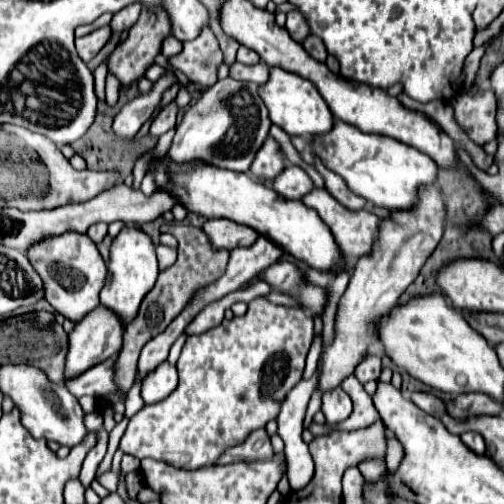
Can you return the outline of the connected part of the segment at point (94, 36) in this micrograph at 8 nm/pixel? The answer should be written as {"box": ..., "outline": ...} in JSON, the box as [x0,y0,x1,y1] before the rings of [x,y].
{"box":[75,26,111,62],"outline":[[[103,26],[83,38],[75,38],[75,46],[77,46],[77,52],[81,56],[83,62],[89,62],[91,58],[95,58],[99,54],[99,50],[107,44],[107,40],[111,38],[111,28],[109,26]]]}

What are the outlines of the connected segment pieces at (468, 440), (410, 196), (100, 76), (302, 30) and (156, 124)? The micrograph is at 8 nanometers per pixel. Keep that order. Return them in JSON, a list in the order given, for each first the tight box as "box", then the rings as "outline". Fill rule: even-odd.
[{"box":[463,432,485,454],"outline":[[[465,432],[463,434],[463,440],[465,440],[465,446],[477,454],[483,454],[485,452],[485,442],[483,438],[477,434],[477,432]]]},{"box":[313,120,437,210],"outline":[[[335,120],[325,136],[313,136],[313,154],[333,172],[337,172],[357,196],[389,210],[407,210],[417,204],[421,184],[431,184],[437,178],[437,164],[417,148],[409,148],[387,136],[369,136],[343,120]]]},{"box":[93,59,107,100],"outline":[[[107,59],[104,60],[93,72],[94,88],[99,100],[105,100],[105,83],[107,77]]]},{"box":[285,10,311,42],"outline":[[[293,10],[293,12],[287,14],[287,24],[285,24],[285,28],[289,30],[289,34],[291,34],[291,38],[293,38],[295,42],[303,42],[305,36],[311,34],[311,32],[309,32],[309,24],[305,24],[305,16],[301,16],[299,10]]]},{"box":[151,100,179,136],"outline":[[[171,100],[167,106],[163,106],[151,122],[151,136],[163,136],[167,130],[171,130],[177,120],[177,110],[179,108],[177,108],[175,100]]]}]

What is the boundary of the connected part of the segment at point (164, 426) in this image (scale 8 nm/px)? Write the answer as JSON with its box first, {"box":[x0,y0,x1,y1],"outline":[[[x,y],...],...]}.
{"box":[121,296,313,470],"outline":[[[257,296],[249,302],[243,316],[223,320],[219,326],[203,334],[189,336],[177,360],[179,386],[159,404],[143,406],[131,420],[121,436],[121,450],[139,460],[155,458],[177,468],[197,470],[211,466],[225,448],[233,448],[249,436],[249,432],[263,428],[277,416],[287,392],[301,380],[305,358],[313,342],[313,318],[295,306],[281,306]]]}

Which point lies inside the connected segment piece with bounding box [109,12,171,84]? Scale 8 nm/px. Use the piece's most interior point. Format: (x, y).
(128, 62)

